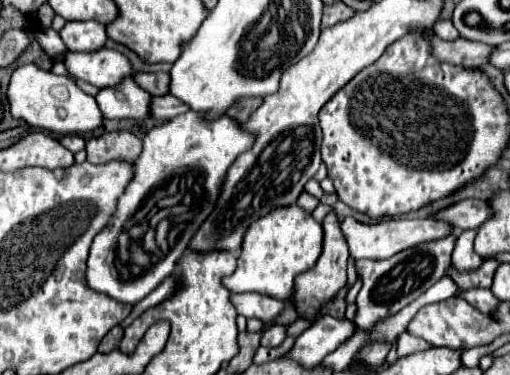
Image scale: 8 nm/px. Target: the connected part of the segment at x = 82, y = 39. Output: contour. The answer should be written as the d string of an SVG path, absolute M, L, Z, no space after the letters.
M67 21L59 35L69 51L101 49L107 41L105 27L97 21Z

